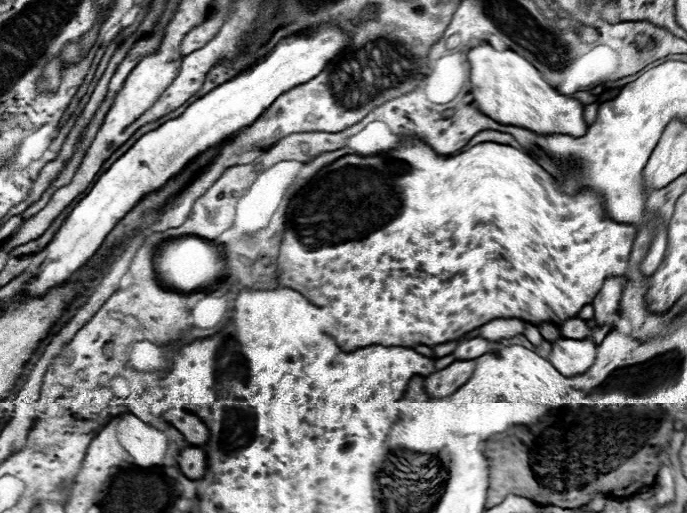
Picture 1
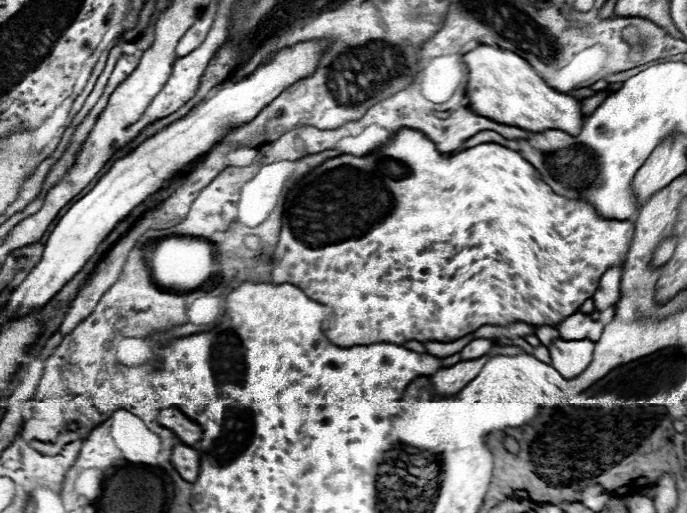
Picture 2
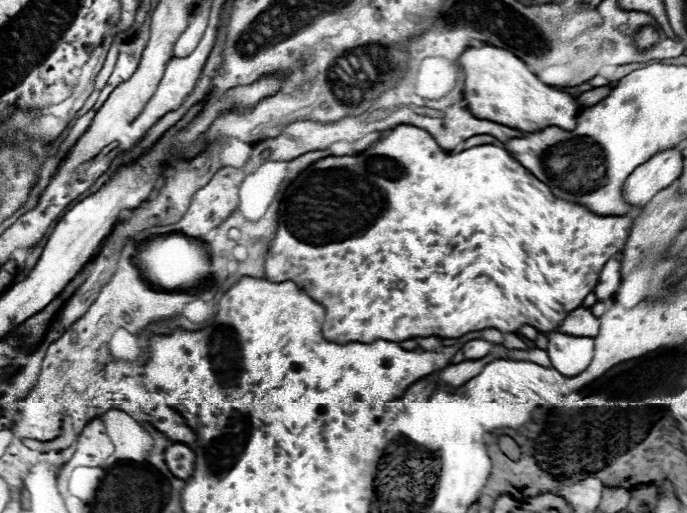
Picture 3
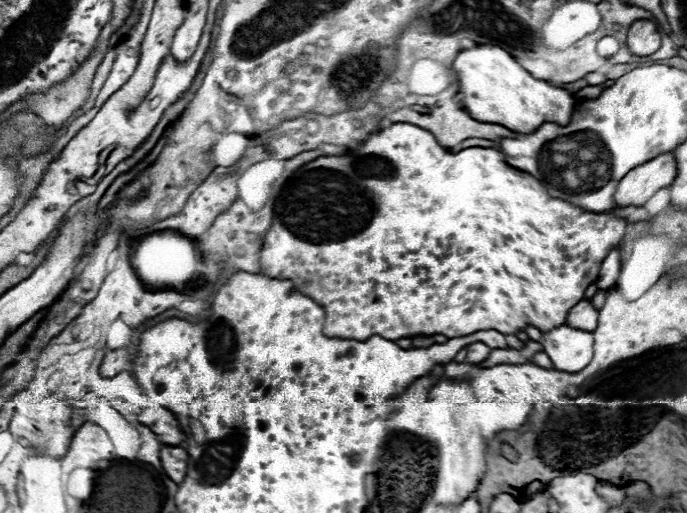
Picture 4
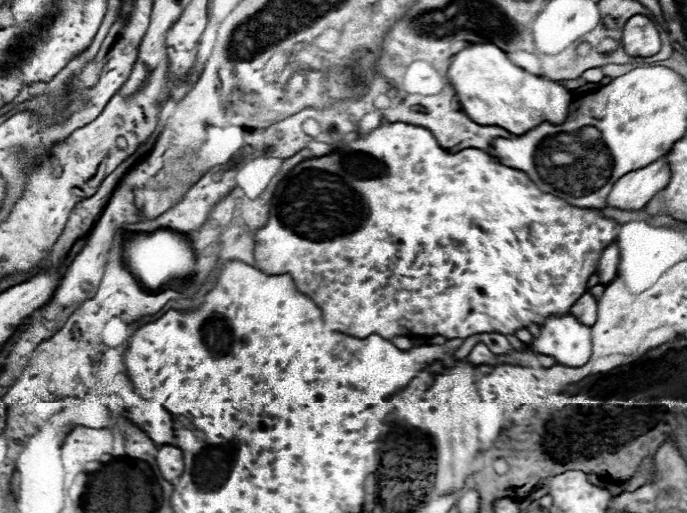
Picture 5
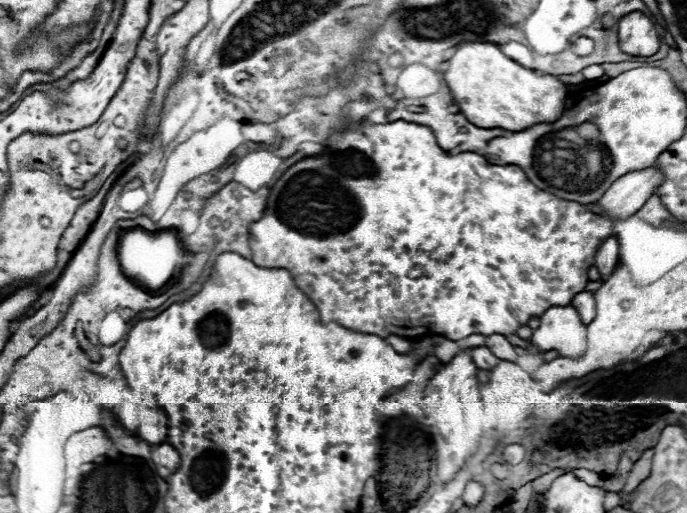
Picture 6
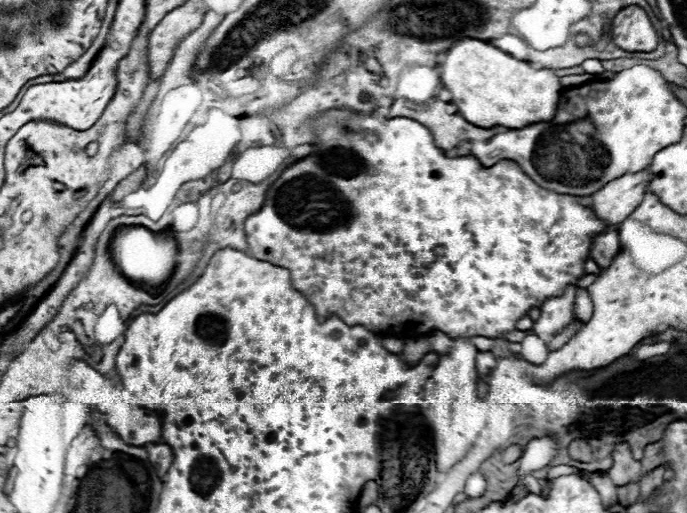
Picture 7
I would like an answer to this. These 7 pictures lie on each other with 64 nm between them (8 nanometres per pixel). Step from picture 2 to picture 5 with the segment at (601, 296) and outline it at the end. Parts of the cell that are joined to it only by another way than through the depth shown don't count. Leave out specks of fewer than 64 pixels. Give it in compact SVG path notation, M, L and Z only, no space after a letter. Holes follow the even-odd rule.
M612 242L612 244L608 244L608 248L604 248L604 252L602 252L600 260L598 260L600 284L608 284L610 280L614 280L614 276L618 274L618 262L620 262L618 244Z

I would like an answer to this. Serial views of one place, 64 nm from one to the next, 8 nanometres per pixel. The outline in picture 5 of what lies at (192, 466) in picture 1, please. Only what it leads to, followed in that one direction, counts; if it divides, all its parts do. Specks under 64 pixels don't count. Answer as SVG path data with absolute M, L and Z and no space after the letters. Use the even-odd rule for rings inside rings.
M170 444L160 446L158 452L156 452L156 464L158 464L160 474L162 474L166 480L178 478L178 476L182 474L182 470L184 470L184 458L182 458L180 448L170 446Z

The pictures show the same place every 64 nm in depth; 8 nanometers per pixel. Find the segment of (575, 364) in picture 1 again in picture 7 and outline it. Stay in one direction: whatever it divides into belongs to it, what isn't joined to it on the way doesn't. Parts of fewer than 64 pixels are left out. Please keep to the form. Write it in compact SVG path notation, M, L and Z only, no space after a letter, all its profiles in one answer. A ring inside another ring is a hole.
M568 284L564 288L562 296L552 296L544 300L540 318L534 322L534 332L536 334L556 334L564 324L568 324L576 314L574 314L574 296L578 292L578 286Z

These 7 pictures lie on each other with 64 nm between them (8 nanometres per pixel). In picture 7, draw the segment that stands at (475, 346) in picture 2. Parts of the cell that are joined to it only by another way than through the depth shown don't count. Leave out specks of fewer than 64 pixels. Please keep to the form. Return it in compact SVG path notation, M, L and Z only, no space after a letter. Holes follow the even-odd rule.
M478 352L478 376L480 378L490 374L494 366L496 366L496 358L492 356L492 352Z

